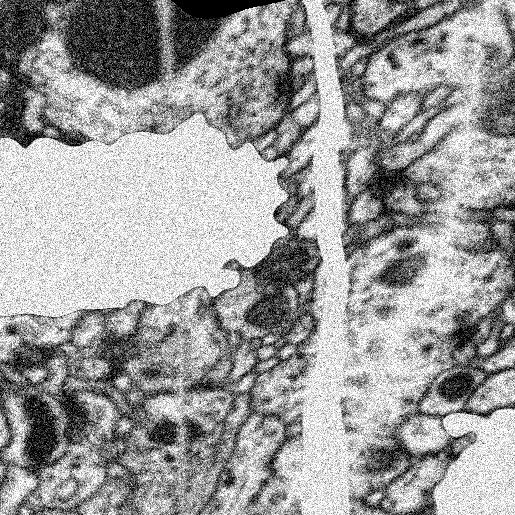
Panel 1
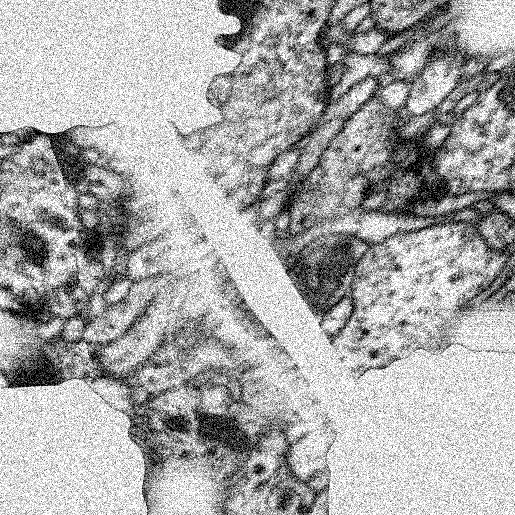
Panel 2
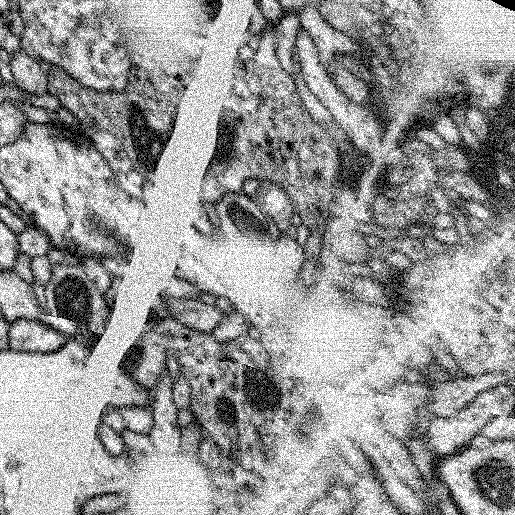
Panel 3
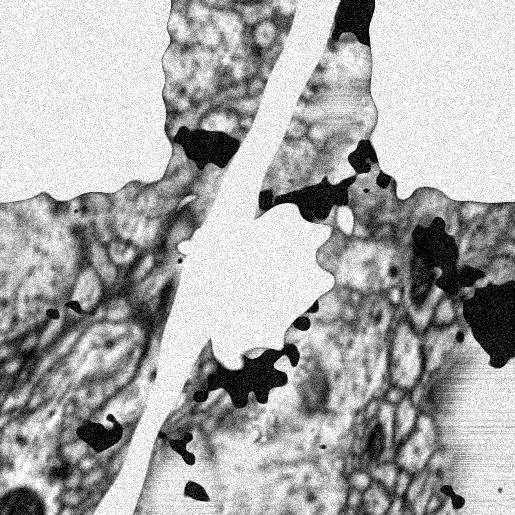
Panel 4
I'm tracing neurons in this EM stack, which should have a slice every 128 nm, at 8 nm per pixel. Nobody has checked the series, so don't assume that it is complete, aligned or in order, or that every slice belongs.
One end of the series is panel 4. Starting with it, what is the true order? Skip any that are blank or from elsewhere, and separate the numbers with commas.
4, 1, 2, 3

